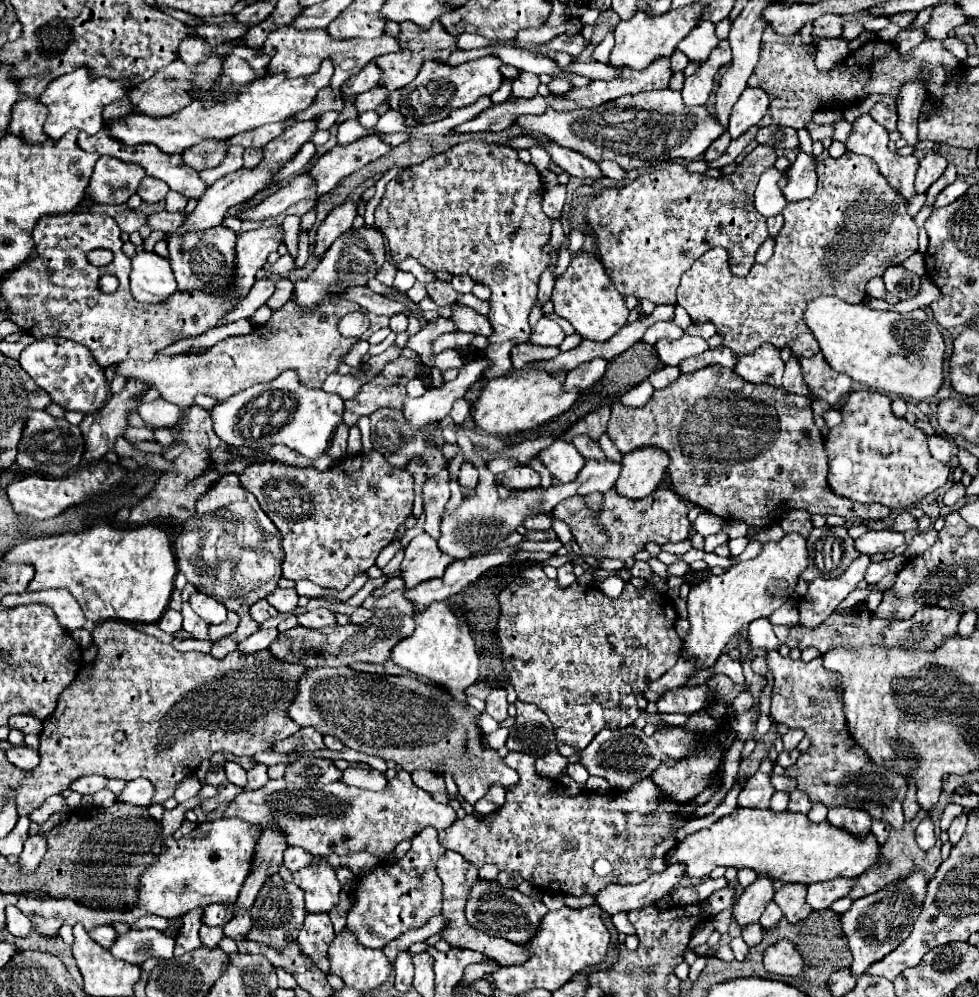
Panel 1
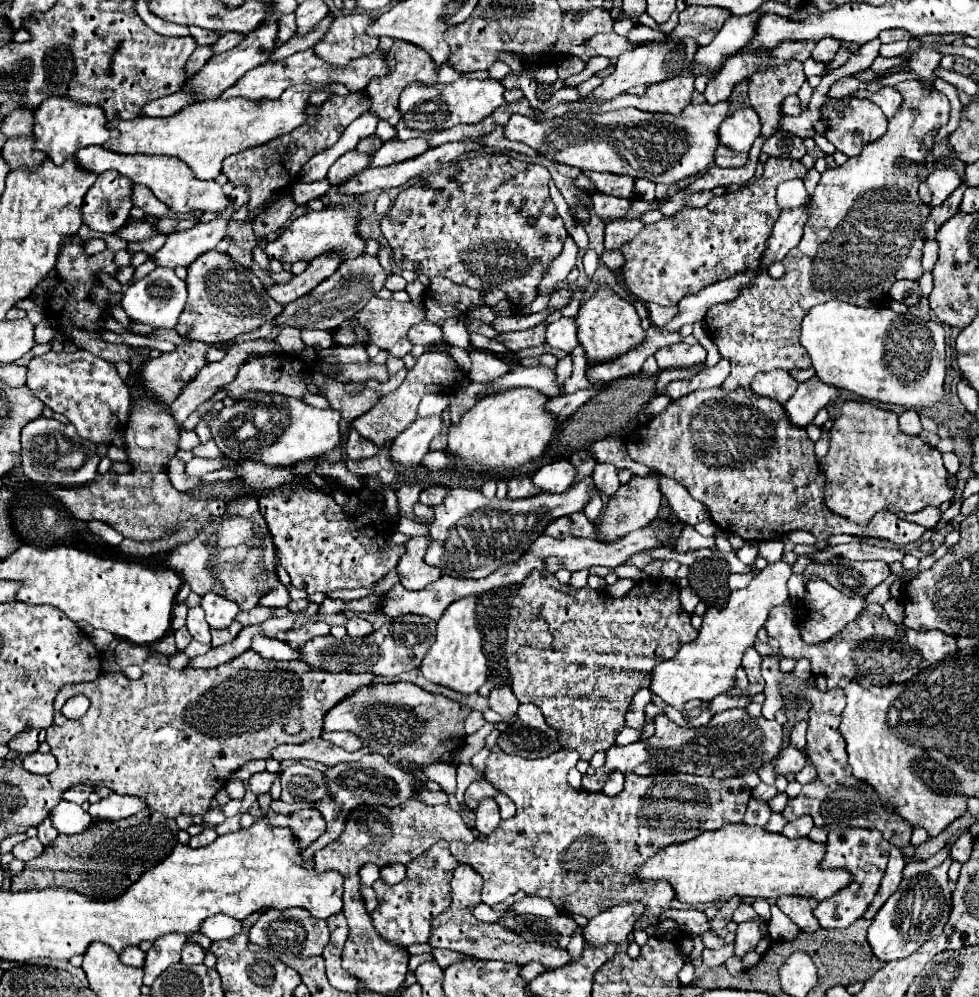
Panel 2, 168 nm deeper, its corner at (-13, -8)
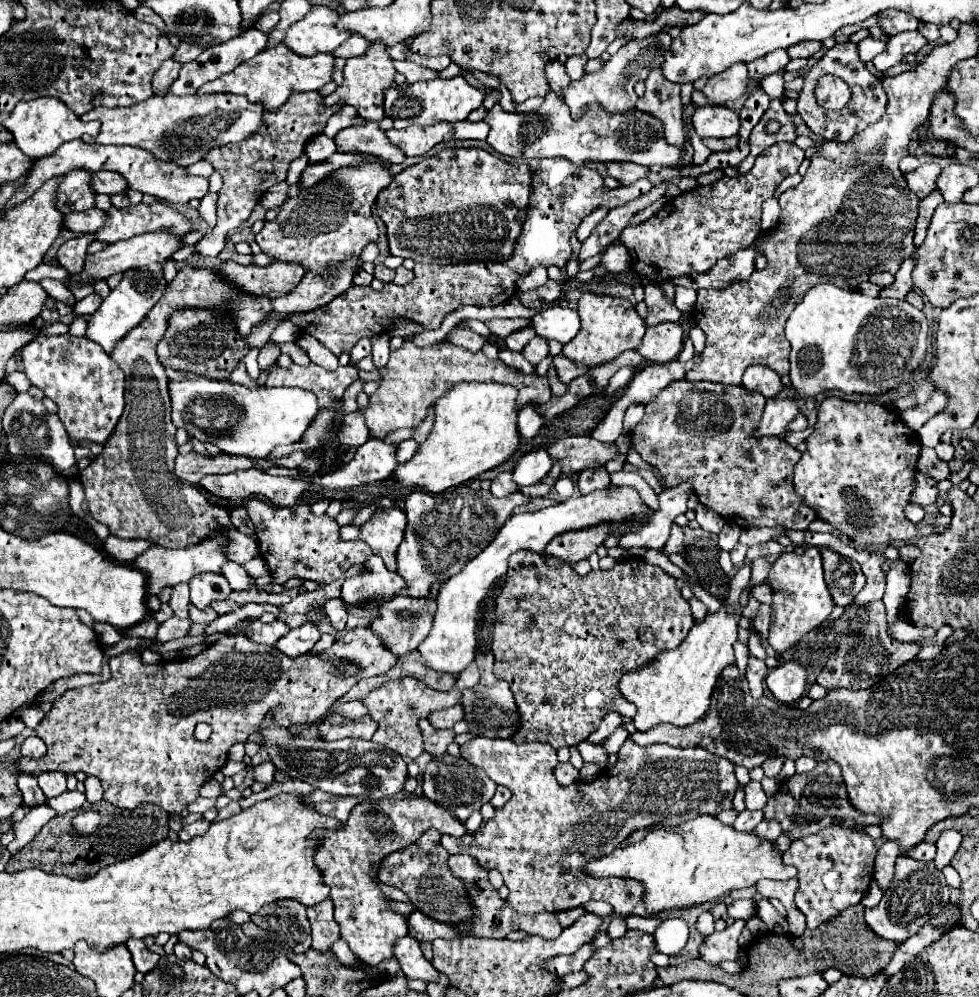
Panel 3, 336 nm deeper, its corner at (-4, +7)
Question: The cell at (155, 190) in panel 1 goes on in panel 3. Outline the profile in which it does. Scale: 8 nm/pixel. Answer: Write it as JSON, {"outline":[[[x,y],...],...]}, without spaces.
{"outline":[[[94,173],[92,175],[92,191],[94,193],[106,193],[106,195],[114,195],[114,193],[122,193],[126,191],[128,185],[124,185],[124,181],[120,181],[120,177],[116,177],[116,173]]]}

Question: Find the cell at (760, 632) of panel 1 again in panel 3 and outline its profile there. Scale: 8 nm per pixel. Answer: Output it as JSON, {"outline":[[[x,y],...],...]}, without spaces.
{"outline":[[[750,657],[750,663],[746,667],[746,679],[752,689],[752,697],[760,699],[764,695],[764,677],[768,675],[768,667],[764,665],[762,659]]]}

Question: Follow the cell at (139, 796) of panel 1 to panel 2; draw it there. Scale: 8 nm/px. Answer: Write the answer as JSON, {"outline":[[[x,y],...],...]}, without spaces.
{"outline":[[[111,794],[109,798],[103,798],[97,804],[91,804],[89,814],[93,820],[117,820],[127,818],[137,812],[147,810],[147,802],[139,796],[127,796],[127,794]]]}

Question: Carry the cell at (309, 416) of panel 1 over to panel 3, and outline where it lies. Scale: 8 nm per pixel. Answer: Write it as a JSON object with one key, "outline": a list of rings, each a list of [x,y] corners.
{"outline":[[[182,373],[180,379],[168,381],[172,399],[172,423],[182,427],[190,437],[216,445],[226,455],[264,459],[278,445],[296,443],[318,415],[314,393],[298,387],[260,387],[248,389],[232,381],[218,381]]]}

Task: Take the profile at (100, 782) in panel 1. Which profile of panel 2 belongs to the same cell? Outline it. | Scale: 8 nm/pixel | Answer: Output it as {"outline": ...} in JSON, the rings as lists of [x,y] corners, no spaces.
{"outline":[[[73,786],[73,788],[69,788],[65,794],[63,794],[63,798],[65,800],[69,800],[69,802],[75,802],[75,804],[83,804],[87,798],[89,798],[89,794],[93,792],[93,788],[91,786]]]}

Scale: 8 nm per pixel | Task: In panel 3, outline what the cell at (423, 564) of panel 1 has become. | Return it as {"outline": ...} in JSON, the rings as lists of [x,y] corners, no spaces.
{"outline":[[[400,507],[378,509],[368,523],[360,527],[360,539],[370,545],[374,555],[380,555],[390,571],[396,571],[396,549],[404,539],[406,517]]]}

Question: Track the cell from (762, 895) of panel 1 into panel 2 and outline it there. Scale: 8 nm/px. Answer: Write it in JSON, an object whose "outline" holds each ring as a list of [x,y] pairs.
{"outline":[[[755,916],[753,920],[747,920],[747,922],[741,922],[737,926],[737,940],[735,940],[735,954],[737,956],[743,956],[745,952],[753,950],[757,946],[759,940],[763,940],[763,926],[767,924],[765,918],[761,916]]]}

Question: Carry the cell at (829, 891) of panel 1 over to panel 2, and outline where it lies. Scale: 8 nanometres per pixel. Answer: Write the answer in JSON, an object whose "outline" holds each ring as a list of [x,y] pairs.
{"outline":[[[843,828],[837,832],[829,832],[823,868],[849,868],[849,872],[855,874],[855,882],[849,888],[843,888],[841,892],[837,892],[837,896],[831,896],[831,898],[819,902],[819,906],[813,910],[821,928],[847,928],[857,918],[863,916],[863,912],[871,904],[871,900],[879,888],[879,882],[885,874],[887,858],[889,858],[889,842],[877,830]]]}

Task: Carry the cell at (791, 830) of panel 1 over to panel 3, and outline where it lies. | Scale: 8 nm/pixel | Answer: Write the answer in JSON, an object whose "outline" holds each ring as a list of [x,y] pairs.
{"outline":[[[700,815],[676,827],[648,827],[644,839],[620,843],[610,855],[590,859],[582,869],[596,879],[624,877],[640,881],[644,885],[642,901],[650,915],[710,903],[732,889],[752,887],[760,879],[786,881],[796,877],[796,869],[782,865],[780,853],[774,851],[770,841],[762,841],[754,833],[738,833],[712,815]]]}

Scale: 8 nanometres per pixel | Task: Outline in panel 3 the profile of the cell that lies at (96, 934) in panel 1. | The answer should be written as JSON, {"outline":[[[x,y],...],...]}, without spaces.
{"outline":[[[140,939],[128,941],[126,947],[128,947],[128,951],[132,953],[132,959],[134,959],[136,969],[138,969],[140,973],[144,973],[144,975],[150,973],[150,971],[158,965],[158,961],[160,961],[160,955],[158,955],[158,953],[152,953],[152,951],[146,947],[146,943],[140,941]]]}

